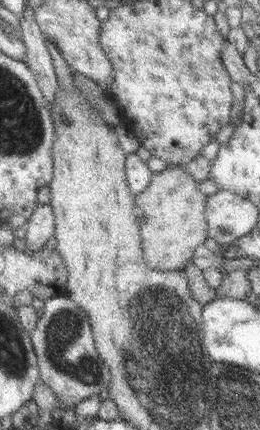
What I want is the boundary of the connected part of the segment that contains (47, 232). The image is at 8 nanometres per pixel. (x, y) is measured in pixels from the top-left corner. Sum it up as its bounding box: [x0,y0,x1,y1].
[24,204,57,255]

